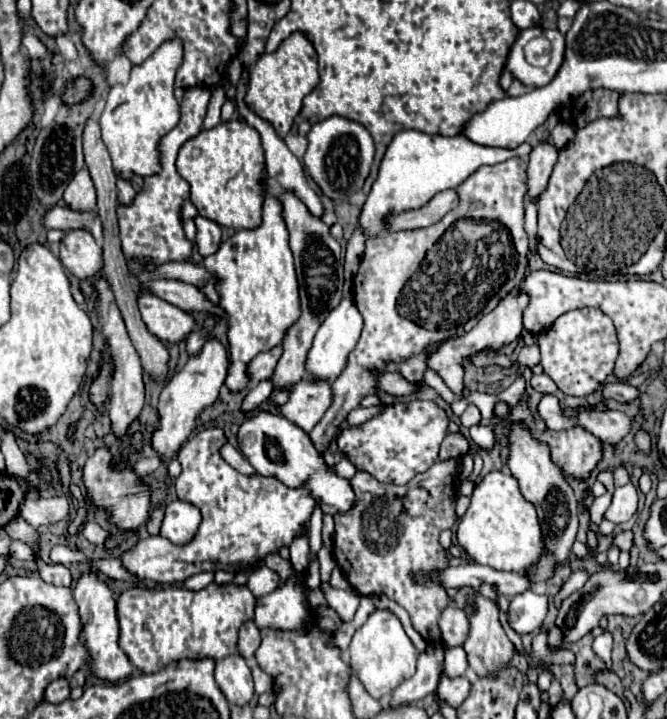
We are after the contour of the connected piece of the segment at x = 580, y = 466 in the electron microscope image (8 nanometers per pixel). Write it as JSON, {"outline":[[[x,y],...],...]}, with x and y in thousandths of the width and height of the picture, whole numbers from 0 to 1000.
{"outline":[[[861,594],[852,599],[819,597],[819,602],[810,605],[810,613],[825,619],[828,638],[849,663],[879,666],[903,638],[900,611],[873,594]]]}

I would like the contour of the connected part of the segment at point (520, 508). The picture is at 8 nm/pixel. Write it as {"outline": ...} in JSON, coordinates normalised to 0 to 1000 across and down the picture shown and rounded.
{"outline":[[[753,655],[732,658],[714,675],[705,705],[690,722],[684,747],[714,783],[744,794],[792,794],[795,789],[804,789],[816,772],[813,733],[804,708],[783,691],[774,666]]]}

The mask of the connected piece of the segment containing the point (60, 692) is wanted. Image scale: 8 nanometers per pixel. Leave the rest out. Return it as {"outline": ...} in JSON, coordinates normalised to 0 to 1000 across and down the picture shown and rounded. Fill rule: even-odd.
{"outline":[[[84,944],[78,947],[69,961],[66,961],[66,972],[72,978],[93,978],[96,972],[105,969],[105,955],[102,955],[102,947],[99,944]]]}

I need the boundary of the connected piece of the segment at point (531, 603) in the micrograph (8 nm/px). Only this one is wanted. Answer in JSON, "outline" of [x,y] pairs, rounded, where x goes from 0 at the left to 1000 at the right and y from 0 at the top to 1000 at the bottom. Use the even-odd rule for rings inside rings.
{"outline":[[[786,822],[765,833],[762,844],[762,869],[777,880],[804,880],[819,858],[822,830],[801,822]]]}

